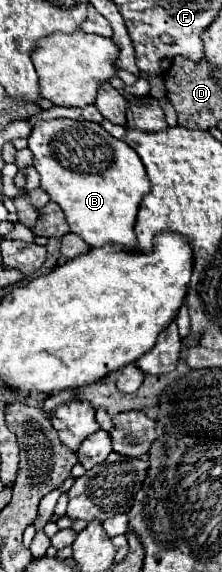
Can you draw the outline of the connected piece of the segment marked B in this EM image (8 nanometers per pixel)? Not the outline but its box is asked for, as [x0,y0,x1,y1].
[27,118,149,252]

